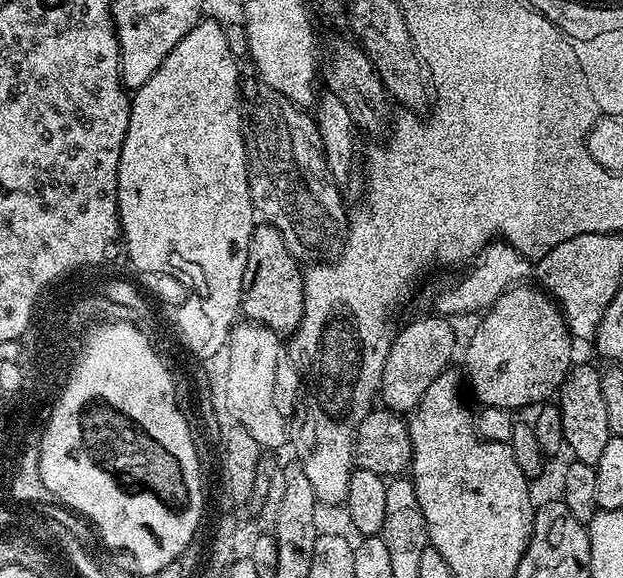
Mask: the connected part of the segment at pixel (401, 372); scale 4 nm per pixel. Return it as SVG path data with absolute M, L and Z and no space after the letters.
M430 314L407 324L394 333L391 348L385 358L383 376L377 385L382 403L391 411L410 414L419 406L419 400L439 375L448 371L451 355L455 352L455 328L443 314Z

